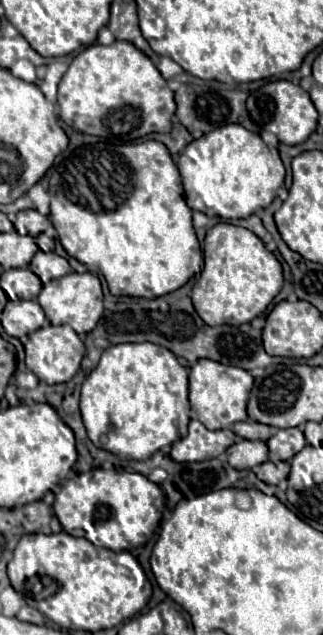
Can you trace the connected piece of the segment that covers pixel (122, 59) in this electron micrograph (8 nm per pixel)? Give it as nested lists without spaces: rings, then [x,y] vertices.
[[[115,41],[109,47],[95,43],[83,49],[59,83],[57,105],[59,117],[69,127],[97,137],[113,135],[121,141],[171,131],[171,117],[175,113],[175,99],[167,81],[153,61],[127,41]]]

